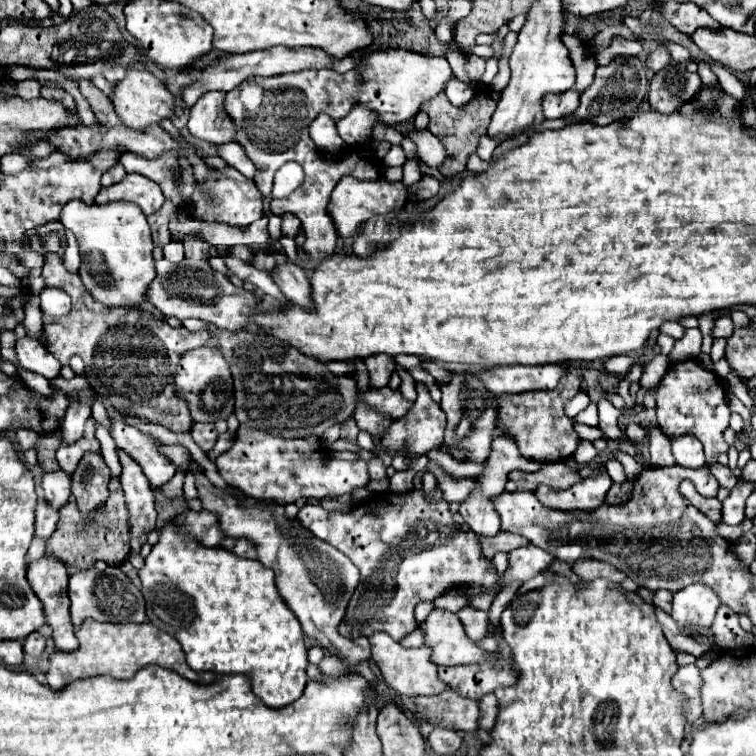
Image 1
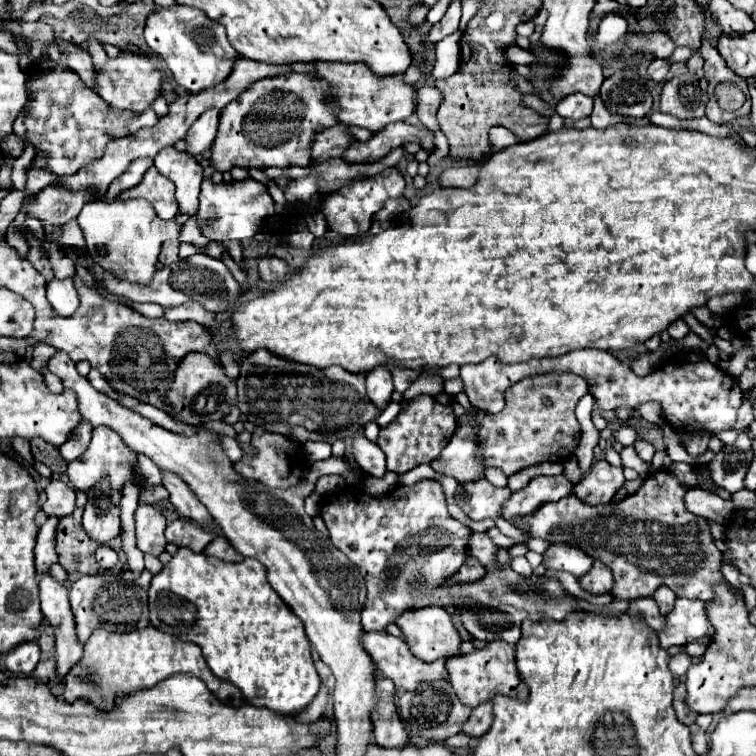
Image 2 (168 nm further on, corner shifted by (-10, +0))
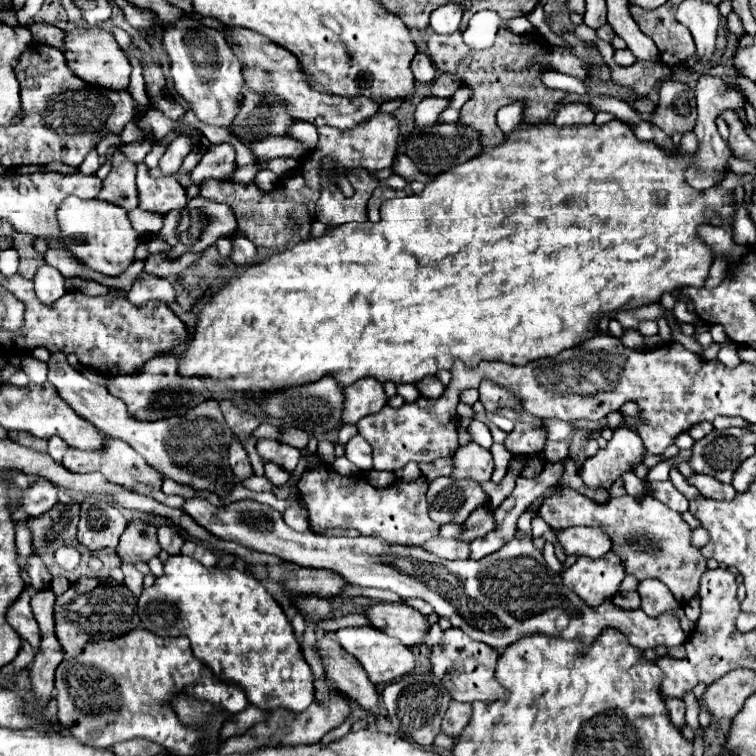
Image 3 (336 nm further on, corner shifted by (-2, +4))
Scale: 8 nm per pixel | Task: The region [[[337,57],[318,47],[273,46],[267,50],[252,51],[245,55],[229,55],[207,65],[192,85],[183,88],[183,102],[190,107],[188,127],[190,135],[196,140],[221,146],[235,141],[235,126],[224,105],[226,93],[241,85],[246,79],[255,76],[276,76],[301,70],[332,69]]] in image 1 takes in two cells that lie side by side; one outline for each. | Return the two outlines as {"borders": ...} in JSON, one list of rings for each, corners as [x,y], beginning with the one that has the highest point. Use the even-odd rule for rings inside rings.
{"borders":[[[[273,46],[267,50],[252,51],[245,53],[245,55],[229,55],[215,60],[212,65],[207,65],[207,68],[202,70],[201,75],[197,76],[195,83],[183,88],[182,99],[188,107],[192,107],[198,98],[208,91],[228,93],[245,82],[246,79],[255,76],[269,77],[289,72],[300,72],[301,70],[332,69],[336,60],[337,57],[322,51],[318,47]]],[[[208,91],[190,107],[188,127],[196,140],[221,146],[235,141],[235,126],[224,105],[226,93]]]]}

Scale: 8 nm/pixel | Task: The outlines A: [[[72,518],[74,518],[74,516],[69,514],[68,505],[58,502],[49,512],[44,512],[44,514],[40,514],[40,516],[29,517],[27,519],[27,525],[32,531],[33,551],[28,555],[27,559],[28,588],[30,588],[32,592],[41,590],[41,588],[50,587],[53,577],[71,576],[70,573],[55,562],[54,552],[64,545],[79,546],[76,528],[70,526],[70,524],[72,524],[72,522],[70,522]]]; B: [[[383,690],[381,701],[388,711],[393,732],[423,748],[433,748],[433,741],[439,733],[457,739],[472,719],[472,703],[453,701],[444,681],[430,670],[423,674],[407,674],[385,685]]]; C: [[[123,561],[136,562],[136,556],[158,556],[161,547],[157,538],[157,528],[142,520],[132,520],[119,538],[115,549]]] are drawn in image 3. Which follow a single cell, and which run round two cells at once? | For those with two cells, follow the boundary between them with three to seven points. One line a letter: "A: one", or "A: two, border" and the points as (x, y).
A: two, border (33, 551), (42, 558), (47, 570), (53, 576)
B: two, border (453, 701), (443, 715), (440, 727), (441, 732)
C: one

